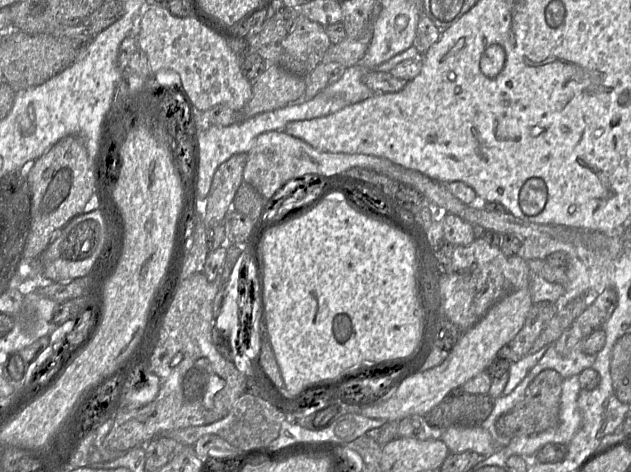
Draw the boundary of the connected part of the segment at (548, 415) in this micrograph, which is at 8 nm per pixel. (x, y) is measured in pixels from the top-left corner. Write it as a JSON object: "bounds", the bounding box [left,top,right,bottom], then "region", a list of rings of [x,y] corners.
{"bounds":[497,370,563,439],"region":[[[544,370],[529,384],[524,398],[497,421],[497,430],[508,439],[529,436],[555,427],[559,421],[563,378],[554,370]]]}

